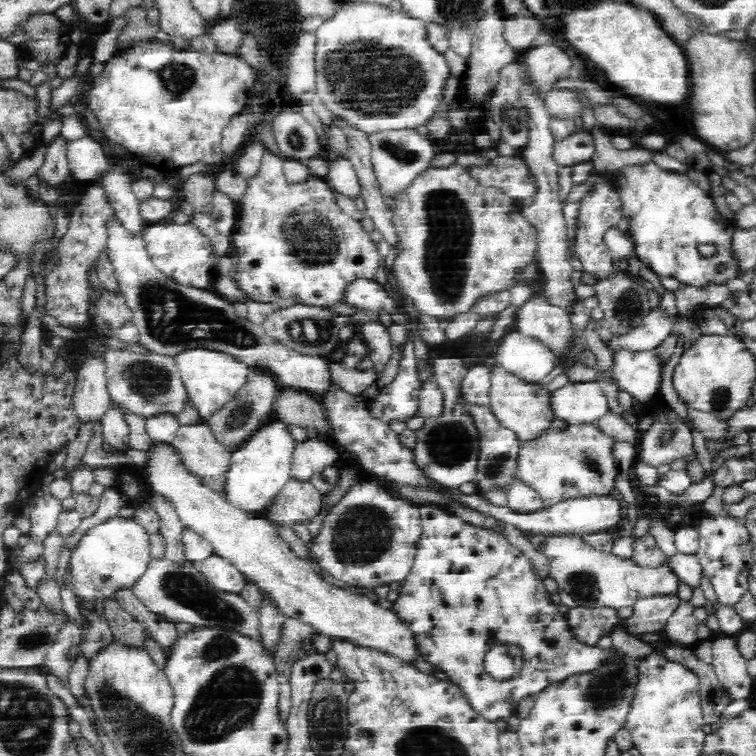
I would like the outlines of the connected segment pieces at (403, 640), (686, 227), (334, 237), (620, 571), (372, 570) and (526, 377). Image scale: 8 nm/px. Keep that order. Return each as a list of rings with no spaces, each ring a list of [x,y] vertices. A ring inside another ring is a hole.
[[[157,444],[148,451],[148,467],[143,470],[148,473],[148,481],[152,485],[153,492],[162,496],[170,496],[174,500],[174,509],[178,513],[183,526],[192,527],[196,534],[208,540],[212,546],[212,553],[228,559],[235,566],[243,579],[256,586],[262,600],[269,600],[284,616],[301,620],[307,626],[313,628],[318,635],[326,635],[333,639],[342,639],[359,647],[378,649],[389,652],[392,655],[404,657],[414,662],[418,656],[415,652],[414,641],[411,640],[411,632],[406,625],[390,610],[380,606],[375,597],[368,596],[366,592],[362,595],[354,594],[350,590],[343,590],[322,579],[312,565],[302,558],[298,558],[290,549],[288,540],[284,540],[278,530],[262,516],[236,508],[231,505],[225,497],[212,492],[207,486],[199,483],[199,480],[186,472],[179,463],[178,455],[170,447],[170,444]]]
[[[647,162],[640,166],[628,166],[614,176],[611,189],[620,191],[624,216],[630,218],[630,232],[634,236],[635,252],[642,265],[649,267],[658,276],[670,276],[680,285],[704,291],[709,287],[726,285],[730,280],[739,278],[740,261],[734,256],[732,238],[737,226],[731,219],[723,217],[715,207],[714,201],[697,186],[688,173],[662,170],[655,162]],[[726,264],[724,272],[717,274],[715,269]]]
[[[268,148],[264,149],[262,160],[259,162],[258,170],[249,177],[245,178],[245,189],[242,194],[233,201],[234,208],[236,211],[236,218],[234,226],[232,227],[232,232],[230,234],[231,245],[234,246],[234,264],[230,266],[230,279],[232,283],[244,290],[250,296],[252,301],[270,303],[276,299],[290,299],[298,298],[300,304],[311,305],[314,307],[330,307],[336,303],[342,302],[342,289],[356,280],[356,278],[368,278],[369,280],[375,280],[375,273],[377,267],[379,266],[380,253],[378,253],[378,247],[374,240],[370,239],[370,232],[367,229],[362,229],[361,222],[356,220],[352,215],[348,215],[342,211],[342,209],[337,205],[333,194],[329,191],[327,187],[326,180],[310,175],[310,178],[306,182],[294,183],[286,178],[283,172],[283,159],[274,154],[272,150]]]
[[[546,535],[535,550],[546,562],[543,566],[547,574],[556,580],[560,589],[572,596],[577,605],[602,605],[618,610],[622,606],[631,606],[639,596],[676,593],[680,586],[680,575],[668,565],[638,566],[631,559],[594,549],[582,536]]]
[[[364,478],[354,481],[330,506],[311,549],[318,564],[336,579],[373,590],[406,576],[420,533],[417,505],[394,495],[388,484]]]
[[[514,330],[500,340],[494,360],[520,380],[538,384],[555,367],[553,358],[538,341]]]

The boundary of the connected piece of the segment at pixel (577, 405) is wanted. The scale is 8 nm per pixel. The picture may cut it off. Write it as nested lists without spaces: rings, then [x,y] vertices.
[[[596,381],[572,383],[558,388],[549,396],[554,418],[567,424],[594,423],[608,410],[608,402]]]

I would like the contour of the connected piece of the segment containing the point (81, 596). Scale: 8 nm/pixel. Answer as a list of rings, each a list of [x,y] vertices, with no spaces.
[[[116,515],[90,527],[70,554],[68,572],[68,583],[84,615],[91,614],[95,620],[107,622],[106,604],[118,601],[120,592],[132,591],[150,560],[149,536],[135,518]]]

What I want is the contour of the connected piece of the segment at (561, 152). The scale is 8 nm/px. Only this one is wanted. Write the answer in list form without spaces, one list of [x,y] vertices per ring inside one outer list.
[[[576,130],[561,139],[553,139],[552,156],[558,166],[590,161],[594,151],[593,136],[586,130]]]

